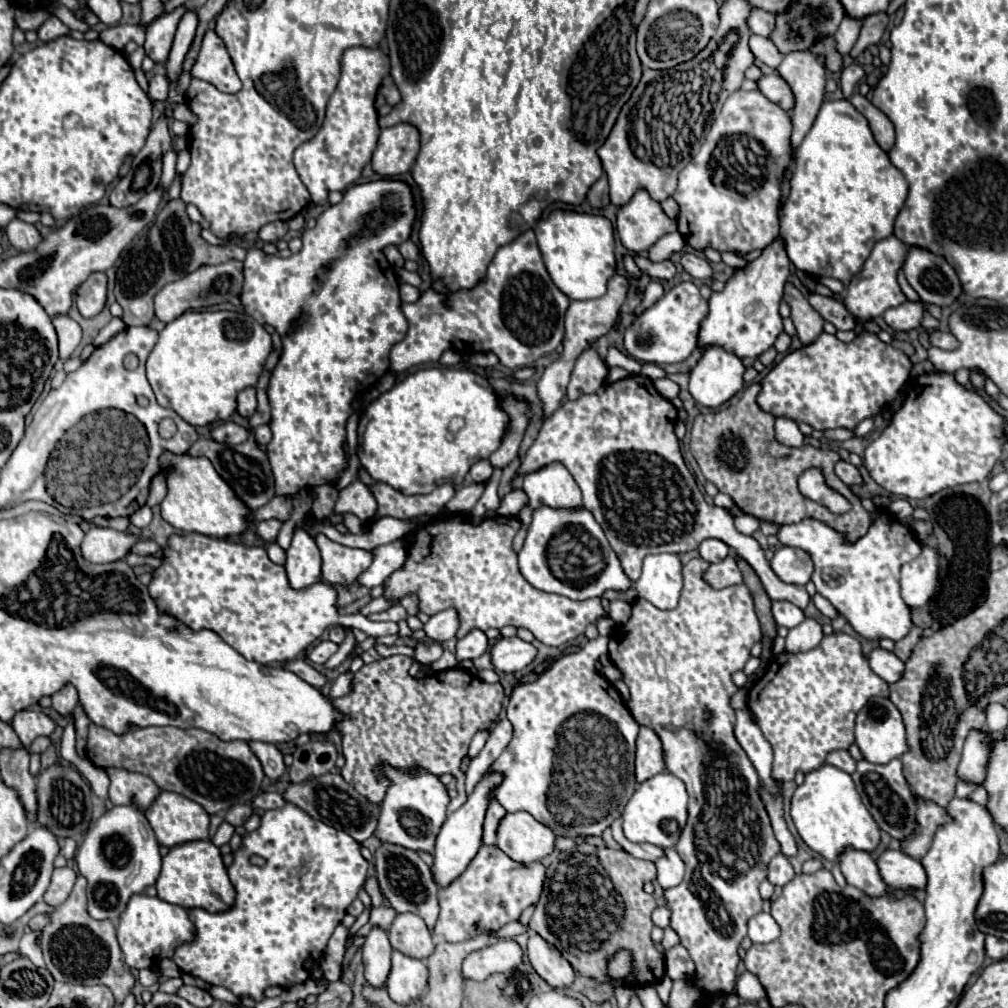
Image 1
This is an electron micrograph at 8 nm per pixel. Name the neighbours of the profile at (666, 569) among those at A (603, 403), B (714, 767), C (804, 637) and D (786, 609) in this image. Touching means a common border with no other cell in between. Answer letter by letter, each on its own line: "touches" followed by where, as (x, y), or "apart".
A: touches (654, 553)
B: touches (677, 601)
C: apart
D: apart

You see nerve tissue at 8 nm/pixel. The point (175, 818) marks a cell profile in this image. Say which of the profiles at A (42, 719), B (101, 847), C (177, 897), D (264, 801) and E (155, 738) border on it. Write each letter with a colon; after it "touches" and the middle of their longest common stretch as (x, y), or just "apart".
A: apart
B: touches (152, 829)
C: touches (187, 841)
D: apart
E: touches (188, 798)

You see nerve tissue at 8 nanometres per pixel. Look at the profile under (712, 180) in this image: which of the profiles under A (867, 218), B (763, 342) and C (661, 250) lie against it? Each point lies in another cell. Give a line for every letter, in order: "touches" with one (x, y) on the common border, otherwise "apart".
A: touches (778, 219)
B: touches (770, 242)
C: touches (683, 237)

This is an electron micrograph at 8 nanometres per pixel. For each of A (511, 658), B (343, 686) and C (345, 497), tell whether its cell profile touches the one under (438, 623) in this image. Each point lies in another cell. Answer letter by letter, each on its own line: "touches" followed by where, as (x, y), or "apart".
A: apart
B: apart
C: apart

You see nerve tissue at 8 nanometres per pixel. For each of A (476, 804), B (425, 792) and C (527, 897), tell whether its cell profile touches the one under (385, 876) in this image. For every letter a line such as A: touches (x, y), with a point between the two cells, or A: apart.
A: touches (433, 877)
B: touches (400, 846)
C: touches (438, 910)

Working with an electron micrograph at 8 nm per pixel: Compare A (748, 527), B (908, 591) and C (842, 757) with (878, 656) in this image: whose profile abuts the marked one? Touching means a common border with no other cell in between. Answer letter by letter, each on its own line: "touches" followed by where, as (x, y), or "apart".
A: apart
B: apart
C: apart

